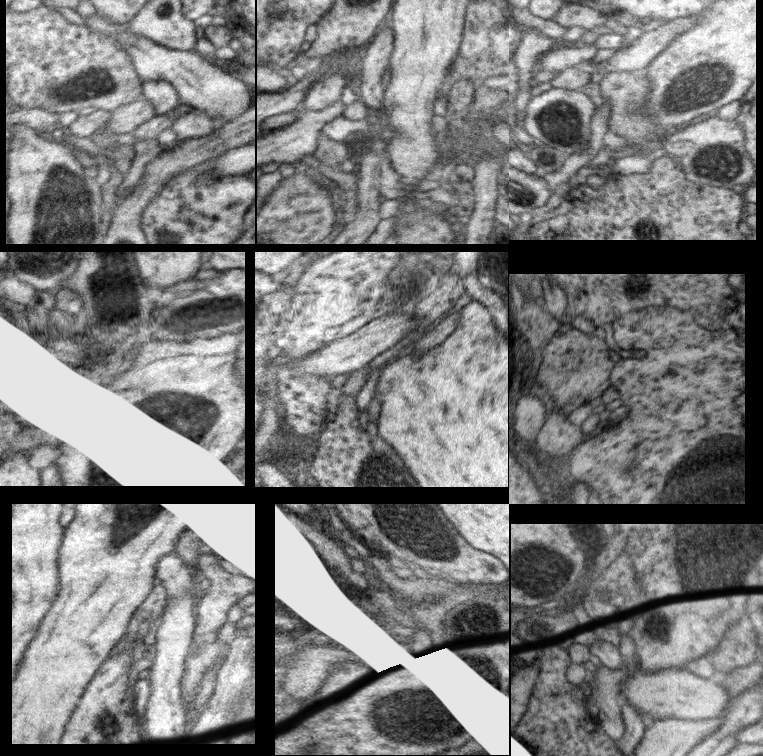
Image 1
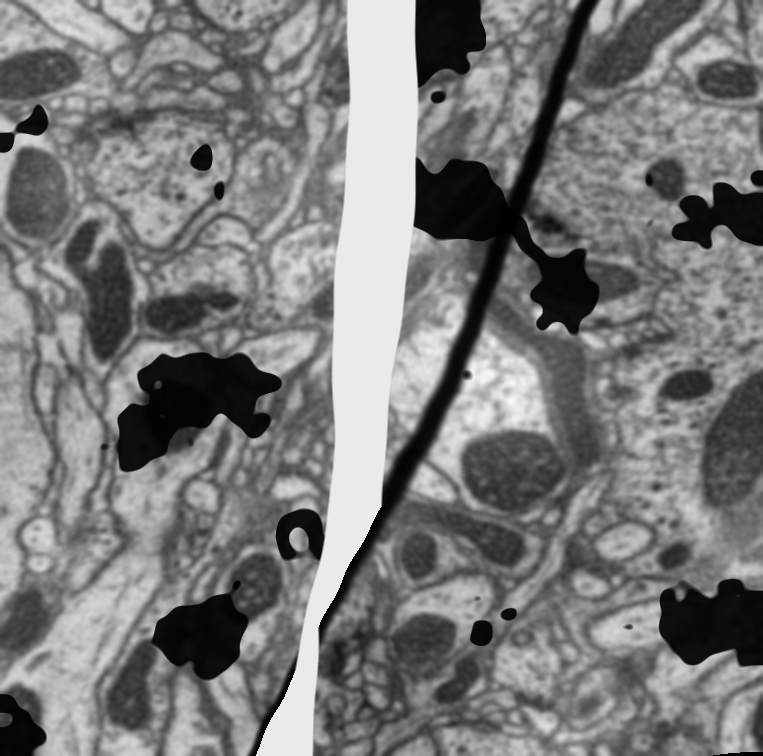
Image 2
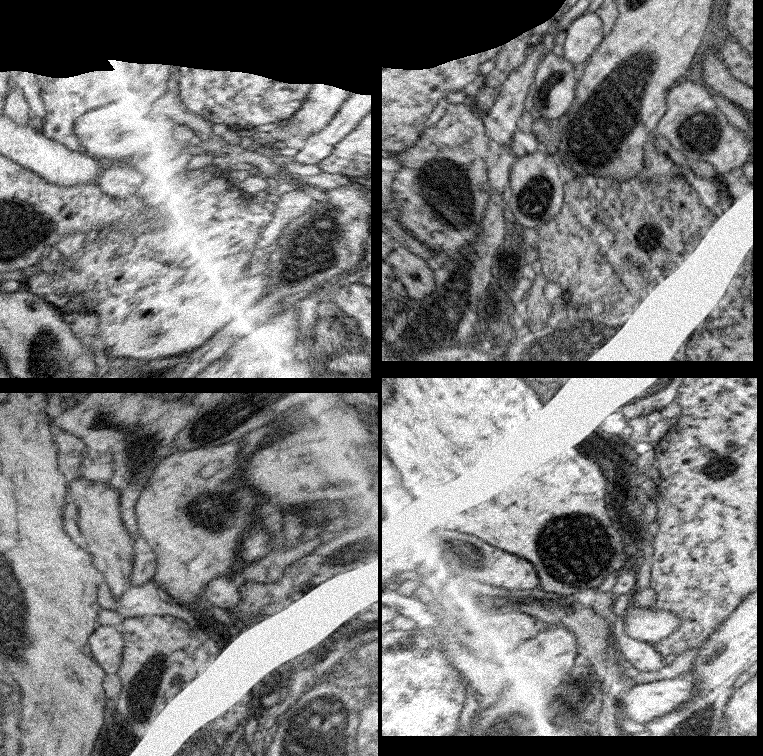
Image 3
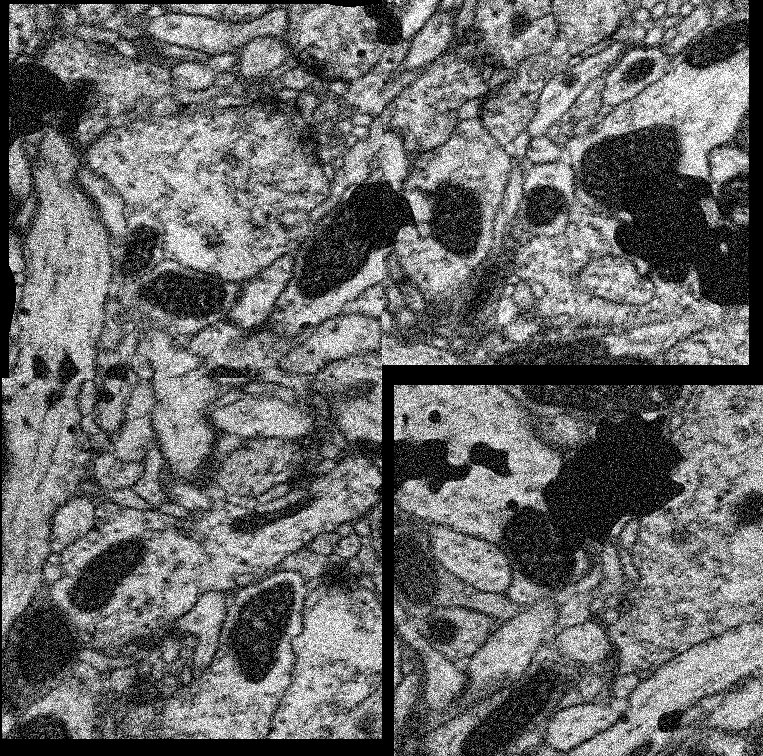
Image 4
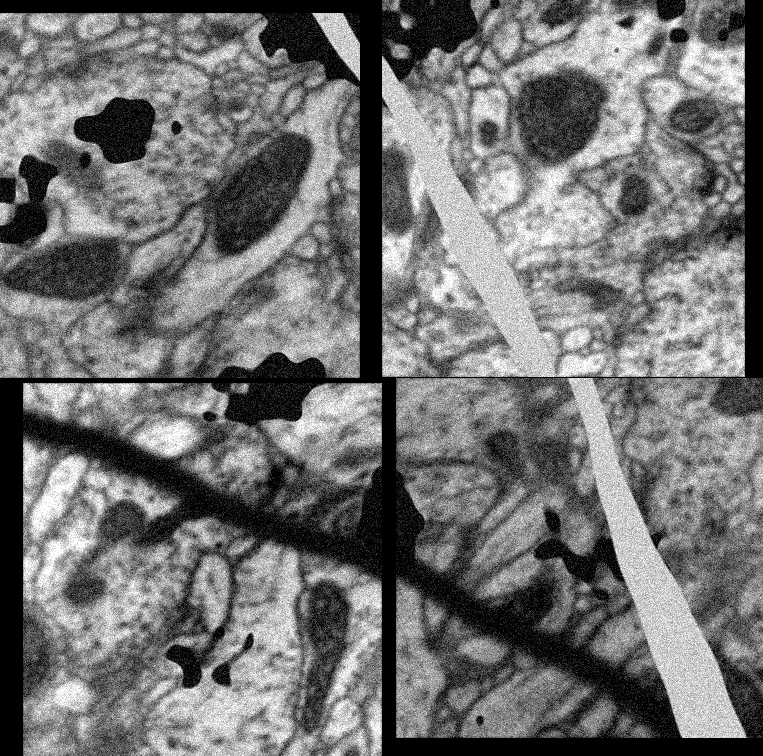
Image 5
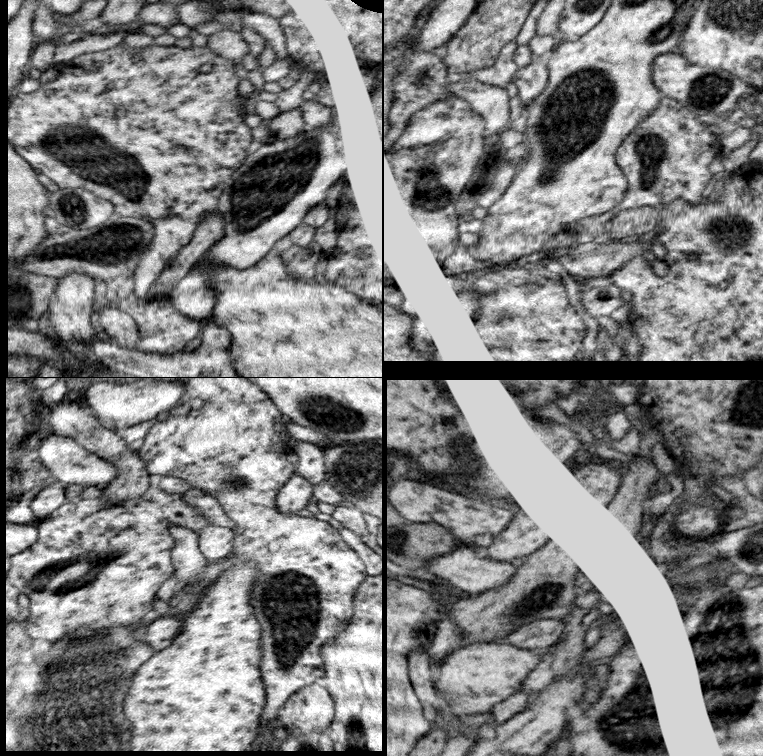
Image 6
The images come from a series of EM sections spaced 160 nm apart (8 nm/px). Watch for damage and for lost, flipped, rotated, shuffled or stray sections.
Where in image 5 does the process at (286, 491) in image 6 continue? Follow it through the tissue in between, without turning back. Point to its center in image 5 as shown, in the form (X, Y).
(234, 717)

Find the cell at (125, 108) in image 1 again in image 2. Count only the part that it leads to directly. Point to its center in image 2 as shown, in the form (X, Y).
(160, 50)

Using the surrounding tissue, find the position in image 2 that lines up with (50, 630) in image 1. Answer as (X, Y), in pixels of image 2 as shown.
(93, 584)

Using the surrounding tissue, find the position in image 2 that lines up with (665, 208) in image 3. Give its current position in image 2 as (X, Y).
(683, 148)

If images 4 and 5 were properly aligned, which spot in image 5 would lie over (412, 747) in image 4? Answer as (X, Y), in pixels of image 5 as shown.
(403, 643)

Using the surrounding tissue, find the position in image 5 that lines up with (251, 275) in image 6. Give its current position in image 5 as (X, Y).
(246, 290)

